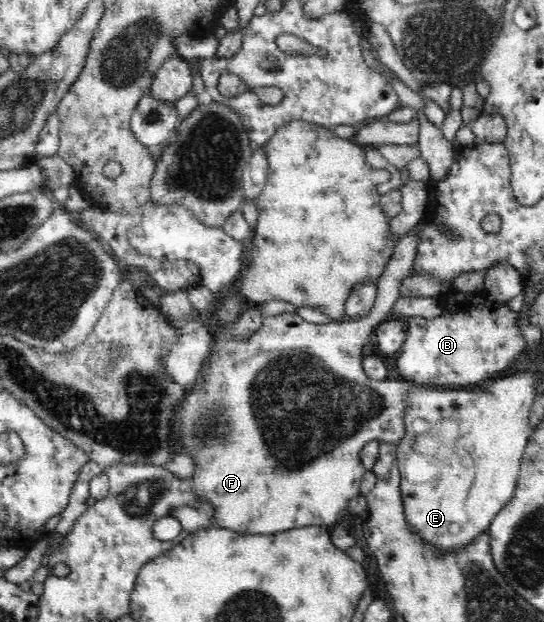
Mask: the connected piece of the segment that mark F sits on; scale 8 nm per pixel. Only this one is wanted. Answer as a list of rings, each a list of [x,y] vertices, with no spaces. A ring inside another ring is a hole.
[[[415,227],[406,233],[394,246],[390,261],[385,270],[381,273],[377,283],[377,296],[372,309],[368,315],[359,320],[344,319],[342,321],[332,321],[327,324],[308,323],[302,319],[297,312],[282,312],[278,315],[266,317],[262,327],[250,335],[246,342],[240,342],[234,338],[232,324],[220,324],[217,329],[217,336],[214,336],[214,345],[210,349],[210,356],[200,371],[199,381],[192,387],[181,401],[181,405],[174,420],[173,439],[176,452],[190,454],[196,462],[196,473],[190,478],[192,490],[196,496],[208,501],[214,508],[213,525],[224,529],[231,529],[238,533],[251,533],[252,535],[270,535],[288,531],[288,529],[298,529],[308,525],[335,525],[340,511],[348,507],[348,503],[360,493],[360,483],[364,477],[365,467],[360,459],[360,452],[368,441],[378,440],[398,444],[405,435],[406,426],[406,401],[412,391],[412,383],[398,380],[373,380],[367,376],[363,370],[362,362],[364,346],[370,341],[374,328],[384,320],[389,318],[393,307],[398,304],[400,298],[400,281],[413,269],[413,261],[417,252],[417,229]]]

